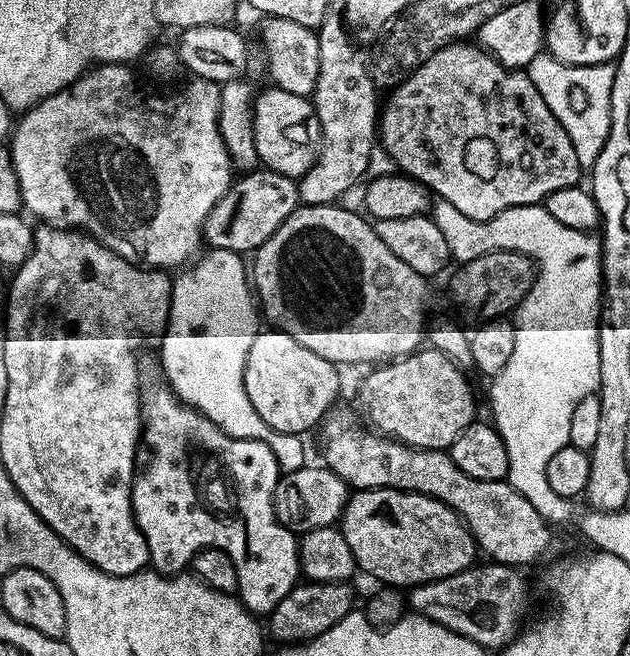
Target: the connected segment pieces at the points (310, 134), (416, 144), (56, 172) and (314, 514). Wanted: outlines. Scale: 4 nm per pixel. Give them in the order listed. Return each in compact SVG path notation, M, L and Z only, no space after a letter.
M268 86L261 96L259 93L255 97L252 121L260 164L263 167L299 181L310 170L310 166L314 166L320 153L320 123L309 97Z
M457 42L448 44L445 48L439 48L433 56L426 58L426 62L422 62L422 66L418 66L418 70L414 70L403 82L391 89L389 96L392 97L389 98L385 108L383 105L378 116L378 140L385 153L392 159L393 165L403 175L411 176L412 179L423 184L439 199L450 202L454 206L454 210L462 210L462 214L466 214L466 218L471 220L492 220L499 212L539 205L547 196L554 194L554 190L577 187L581 183L582 169L578 162L578 154L574 150L574 142L570 138L570 134L566 134L566 130L558 122L558 118L554 118L554 114L550 110L550 106L546 106L542 94L538 94L534 82L530 82L527 71L502 66L483 48L475 43L472 43L473 45L468 43L472 42Z
M97 63L91 70L85 71L83 76L79 76L68 88L63 88L61 92L50 98L39 100L34 107L19 117L10 136L10 151L14 168L18 174L22 205L42 219L40 221L45 225L63 226L87 232L89 236L95 236L97 240L107 244L122 258L139 262L149 268L173 270L172 268L177 267L176 269L179 269L181 266L187 265L201 251L202 245L205 243L204 223L206 218L214 210L218 200L234 183L234 175L232 176L234 165L222 142L220 123L218 122L220 85L215 84L213 80L192 78L181 92L144 92L143 86L136 81L135 74L128 68L131 67L127 63Z
M305 466L283 473L274 494L274 514L278 522L291 532L303 534L310 530L327 528L340 520L350 495L349 481L327 466Z

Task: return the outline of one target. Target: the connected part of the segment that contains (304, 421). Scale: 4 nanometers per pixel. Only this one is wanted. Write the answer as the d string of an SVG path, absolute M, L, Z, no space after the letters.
M257 331L250 354L246 354L246 394L250 394L250 404L258 410L266 426L300 436L315 424L317 427L329 415L331 404L340 392L340 376L336 373L339 371L337 365L326 358L318 358L314 350L306 350L302 342L294 342L290 334L267 331Z

